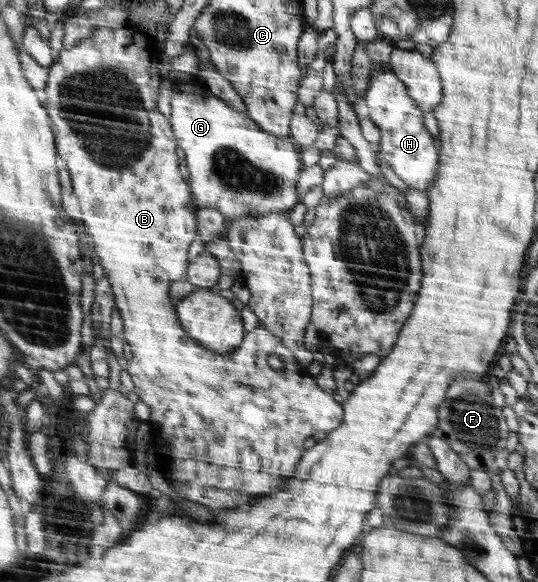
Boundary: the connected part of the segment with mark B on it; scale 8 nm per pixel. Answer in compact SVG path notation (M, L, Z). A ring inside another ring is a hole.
M140 27L100 28L96 34L81 41L74 49L64 51L58 61L53 64L50 68L45 101L51 112L51 119L57 126L60 155L68 162L69 170L73 175L75 194L81 201L80 216L95 243L95 252L112 285L117 307L125 319L126 341L133 350L133 358L129 361L128 371L135 383L135 393L150 407L150 425L154 424L158 431L156 437L158 437L158 449L160 449L158 453L162 457L158 460L161 463L161 474L172 485L172 489L175 489L176 495L186 501L194 501L213 510L240 507L240 505L246 505L248 509L248 505L256 501L256 497L282 491L286 481L294 475L296 463L300 461L302 453L308 449L308 437L316 437L316 433L332 433L332 429L336 429L344 421L344 401L336 401L336 397L332 397L332 393L328 393L328 389L324 389L324 385L316 381L316 373L300 365L295 354L283 344L280 337L276 337L276 334L262 325L244 336L244 345L240 344L240 349L236 348L234 355L218 355L214 351L200 347L179 321L176 305L171 301L170 285L175 281L184 281L187 277L188 265L192 264L192 242L196 241L199 234L196 231L196 211L201 207L196 203L196 198L192 193L192 182L188 180L188 177L184 177L186 163L184 157L180 157L180 146L176 140L179 137L175 137L175 130L168 113L160 112L160 93L164 93L164 73L160 73L161 54L162 48L154 41L154 35L142 31ZM270 355L278 355L282 363L286 363L284 373L280 373L282 370L276 371L268 366L266 359Z

